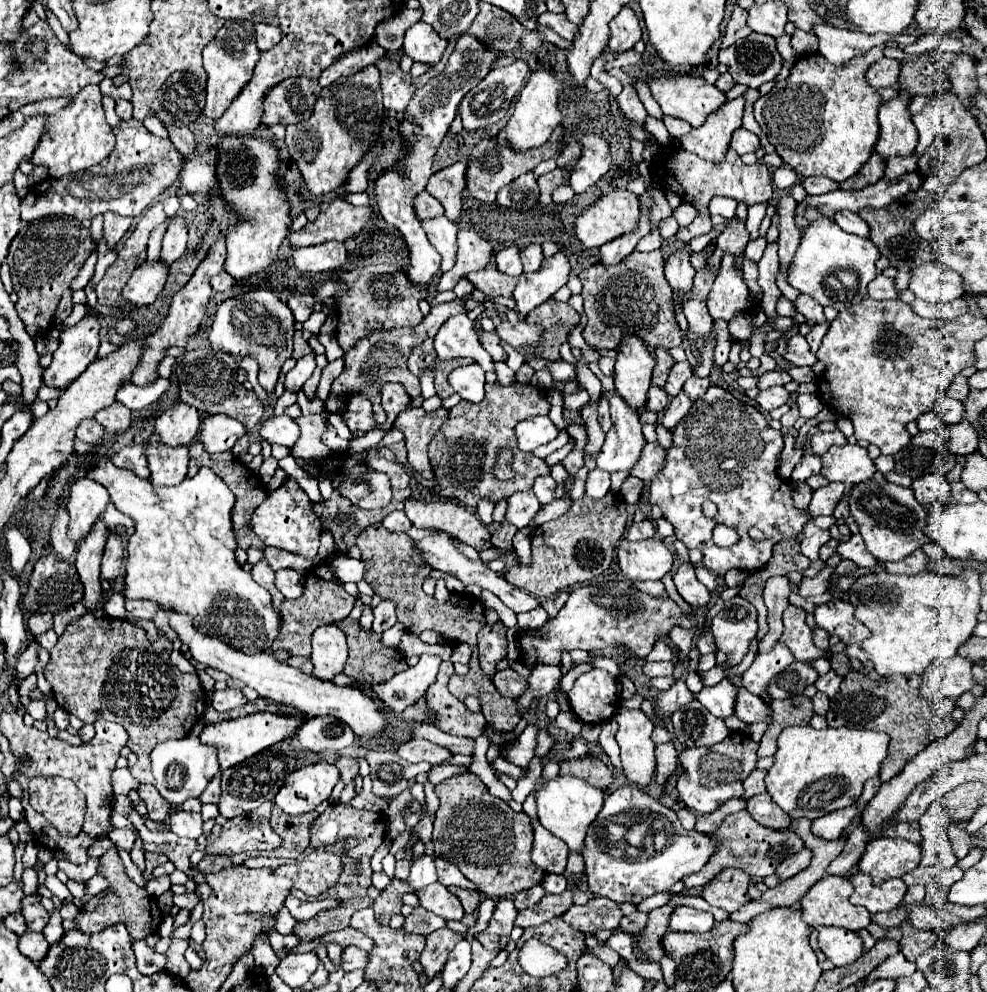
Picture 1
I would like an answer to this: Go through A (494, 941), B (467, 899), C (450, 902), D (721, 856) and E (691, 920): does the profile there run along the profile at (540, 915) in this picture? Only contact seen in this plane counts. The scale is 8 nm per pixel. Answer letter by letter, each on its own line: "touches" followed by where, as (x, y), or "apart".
A: touches (515, 918)
B: apart
C: apart
D: apart
E: apart

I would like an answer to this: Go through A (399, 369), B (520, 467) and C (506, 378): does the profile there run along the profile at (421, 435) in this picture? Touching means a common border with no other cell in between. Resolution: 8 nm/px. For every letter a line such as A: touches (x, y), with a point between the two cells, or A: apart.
A: apart
B: touches (430, 441)
C: apart

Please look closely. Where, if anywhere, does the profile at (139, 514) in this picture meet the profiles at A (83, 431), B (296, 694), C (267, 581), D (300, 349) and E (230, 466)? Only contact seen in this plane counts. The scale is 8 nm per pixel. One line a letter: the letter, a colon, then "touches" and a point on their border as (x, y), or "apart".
A: apart
B: touches (213, 636)
C: touches (265, 589)
D: apart
E: touches (227, 487)

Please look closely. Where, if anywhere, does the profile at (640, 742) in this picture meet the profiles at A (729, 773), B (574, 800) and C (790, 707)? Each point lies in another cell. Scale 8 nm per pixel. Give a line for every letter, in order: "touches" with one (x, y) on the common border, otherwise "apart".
A: apart
B: apart
C: apart

